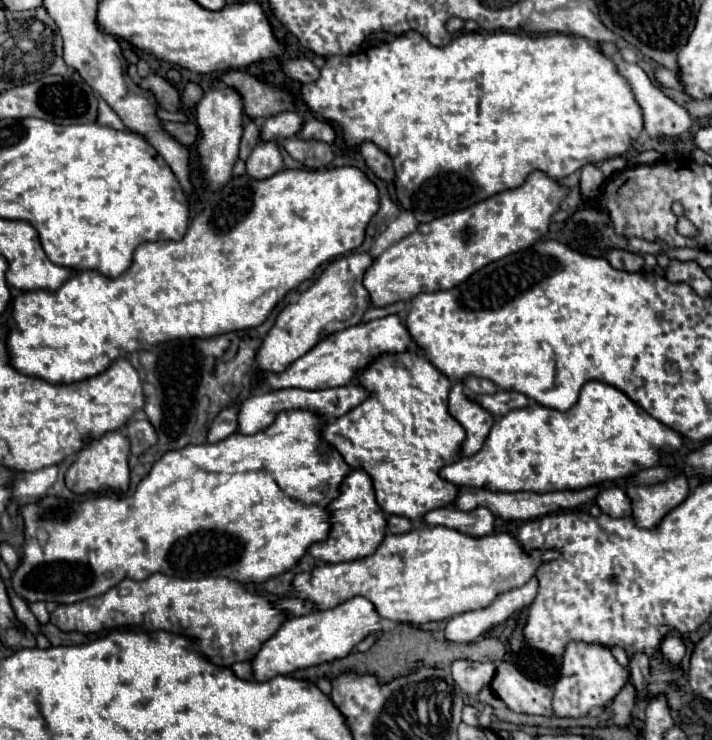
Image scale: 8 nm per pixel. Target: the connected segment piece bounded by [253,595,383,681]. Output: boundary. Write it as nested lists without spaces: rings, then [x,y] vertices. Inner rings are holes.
[[[359,595],[333,609],[313,611],[309,615],[289,619],[279,627],[279,633],[275,633],[275,637],[271,637],[271,641],[267,641],[267,645],[263,645],[263,649],[253,659],[255,679],[267,681],[275,675],[287,675],[297,669],[307,669],[345,657],[359,641],[379,633],[381,629],[381,615],[377,613],[375,605]]]

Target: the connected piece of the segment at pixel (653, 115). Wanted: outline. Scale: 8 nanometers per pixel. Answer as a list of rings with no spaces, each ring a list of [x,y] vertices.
[[[619,53],[613,55],[613,61],[617,63],[619,71],[629,79],[631,89],[633,89],[633,93],[635,93],[635,99],[639,101],[639,105],[641,105],[641,109],[643,109],[647,135],[651,135],[651,137],[663,137],[663,135],[665,135],[665,137],[677,137],[677,135],[681,135],[681,133],[685,133],[685,131],[689,131],[689,129],[693,127],[693,119],[691,119],[689,111],[687,111],[683,105],[675,103],[671,97],[667,97],[667,95],[661,91],[661,87],[659,87],[657,83],[653,83],[653,81],[649,79],[649,75],[647,75],[639,65],[625,63]]]

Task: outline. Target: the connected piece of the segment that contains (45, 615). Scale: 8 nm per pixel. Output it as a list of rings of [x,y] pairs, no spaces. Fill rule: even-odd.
[[[44,602],[31,603],[29,607],[41,625],[45,625],[50,621],[50,615]]]

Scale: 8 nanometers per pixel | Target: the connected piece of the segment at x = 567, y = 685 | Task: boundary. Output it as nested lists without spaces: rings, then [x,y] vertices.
[[[569,641],[563,653],[561,679],[555,685],[553,711],[557,717],[589,715],[589,709],[605,707],[629,679],[631,679],[631,669],[627,665],[619,665],[607,647],[583,641]]]

